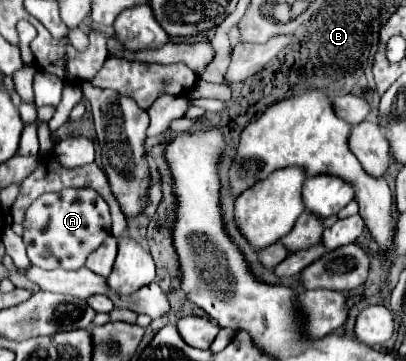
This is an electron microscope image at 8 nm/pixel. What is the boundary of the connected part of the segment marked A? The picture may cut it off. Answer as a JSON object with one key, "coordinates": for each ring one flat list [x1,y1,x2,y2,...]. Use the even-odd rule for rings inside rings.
{"coordinates":[[62,189,34,199,26,209,22,227,22,239,32,265,76,271,84,267,86,257,110,235,110,211,106,201,94,189]]}

